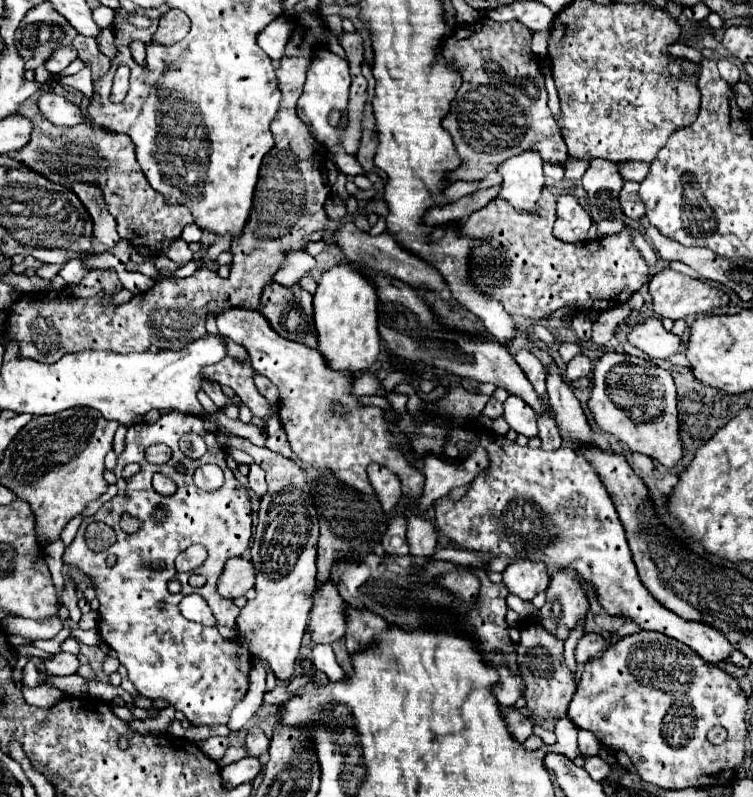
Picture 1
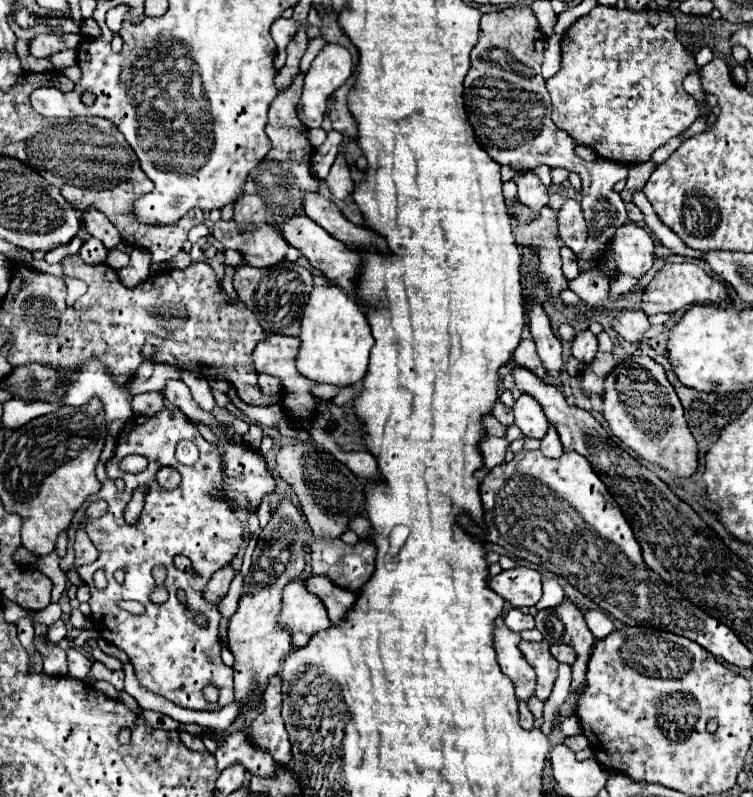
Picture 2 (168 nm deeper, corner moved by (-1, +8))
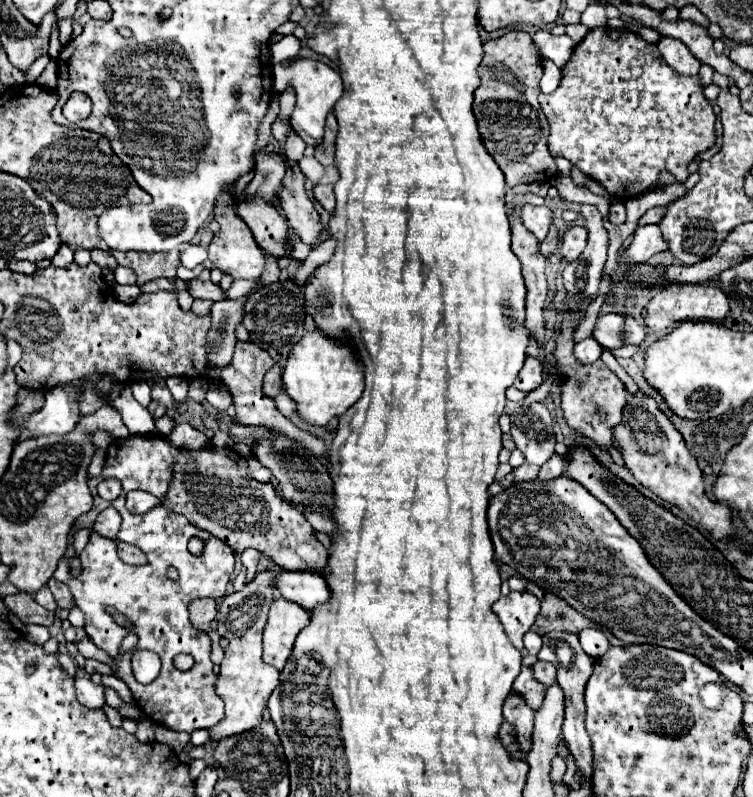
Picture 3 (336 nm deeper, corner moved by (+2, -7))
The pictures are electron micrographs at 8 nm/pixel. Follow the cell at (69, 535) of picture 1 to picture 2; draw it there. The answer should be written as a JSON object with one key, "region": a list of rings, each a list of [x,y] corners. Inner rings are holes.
{"region":[[[51,551],[49,555],[39,557],[35,567],[53,581],[53,599],[51,601],[57,603],[59,597],[61,597],[61,593],[65,591],[65,583],[67,583],[67,577],[65,577],[63,569],[59,567],[59,555],[57,555],[57,551]]]}

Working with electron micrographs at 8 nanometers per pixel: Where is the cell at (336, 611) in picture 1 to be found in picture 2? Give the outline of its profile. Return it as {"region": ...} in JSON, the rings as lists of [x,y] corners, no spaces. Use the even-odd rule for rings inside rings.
{"region":[[[297,579],[283,589],[283,609],[279,617],[279,623],[291,629],[293,645],[297,647],[305,647],[315,633],[331,627],[323,601],[303,583],[303,579]]]}

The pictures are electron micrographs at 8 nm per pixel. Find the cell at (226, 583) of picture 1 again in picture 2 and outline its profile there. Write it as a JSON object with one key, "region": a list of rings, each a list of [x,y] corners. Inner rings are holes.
{"region":[[[225,565],[223,569],[219,569],[219,571],[211,577],[209,585],[203,589],[203,591],[205,591],[205,599],[211,601],[211,603],[215,603],[215,605],[219,605],[221,599],[227,595],[229,585],[231,585],[233,579],[235,579],[235,569],[233,569],[233,565]]]}

